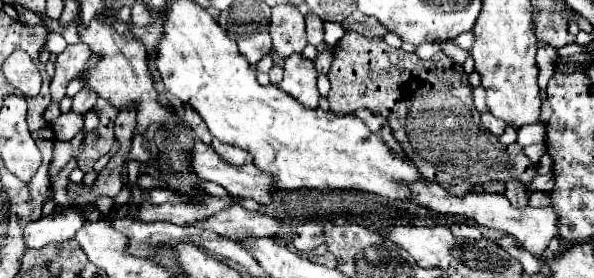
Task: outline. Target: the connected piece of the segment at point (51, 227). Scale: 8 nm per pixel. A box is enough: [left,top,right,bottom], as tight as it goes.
[24,209,84,249]

